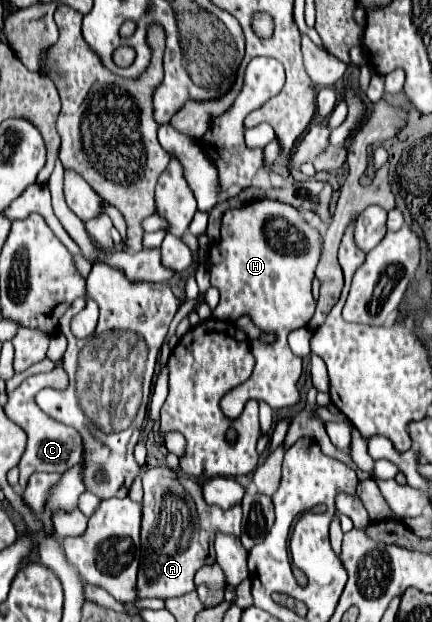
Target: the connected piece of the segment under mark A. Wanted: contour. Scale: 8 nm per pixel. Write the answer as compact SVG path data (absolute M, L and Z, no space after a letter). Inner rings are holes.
M159 466L159 468L149 468L143 472L143 490L145 490L145 496L143 496L143 522L141 522L141 564L139 564L139 580L137 580L137 600L143 600L143 598L179 598L179 596L185 596L187 592L193 592L195 590L195 584L193 584L193 578L195 578L195 572L205 566L205 564L213 564L215 562L215 556L209 554L209 544L213 542L215 538L215 532L221 530L221 532L227 532L227 534L235 534L239 536L241 534L241 506L233 506L229 510L223 510L219 506L211 506L211 514L207 512L207 506L203 502L203 512L197 510L197 504L195 504L195 512L197 512L197 520L191 520L191 496L189 492L185 492L185 488L181 486L179 482L179 476L175 476L175 472L171 472L167 466Z

